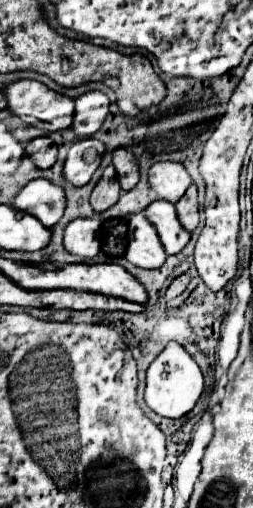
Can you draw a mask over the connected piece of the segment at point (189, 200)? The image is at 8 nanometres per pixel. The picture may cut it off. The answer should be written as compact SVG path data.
M194 183L188 187L186 195L178 201L176 209L178 209L178 219L184 225L184 229L194 231L200 221L200 217L198 217L198 191L196 191Z

